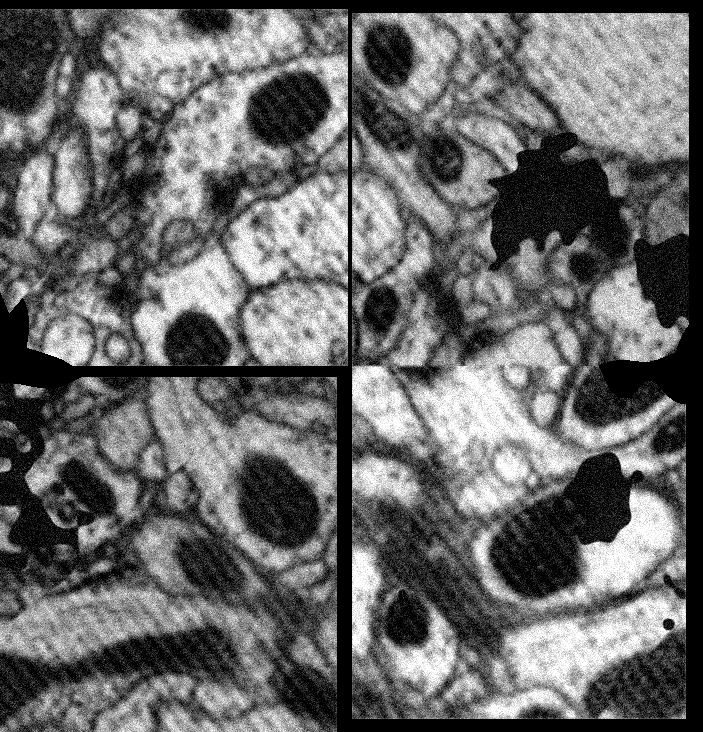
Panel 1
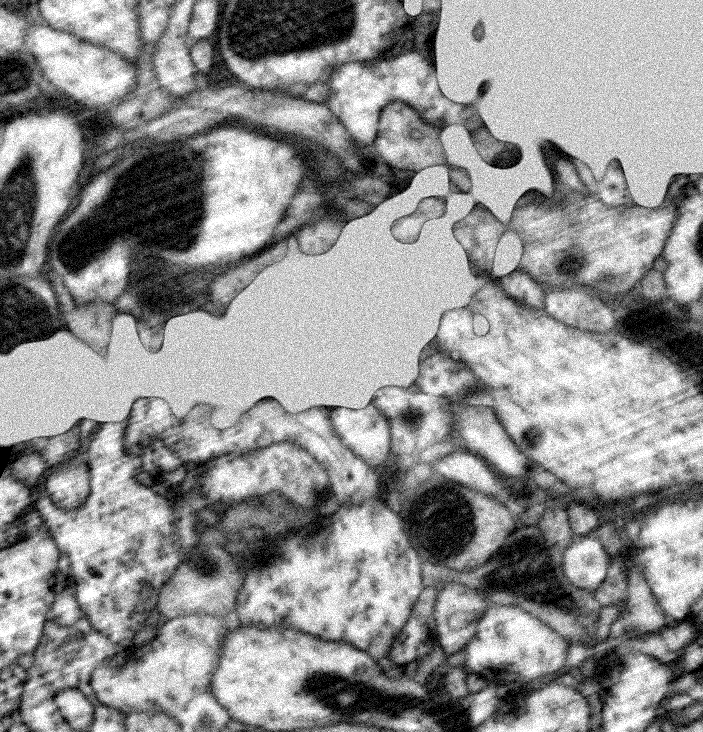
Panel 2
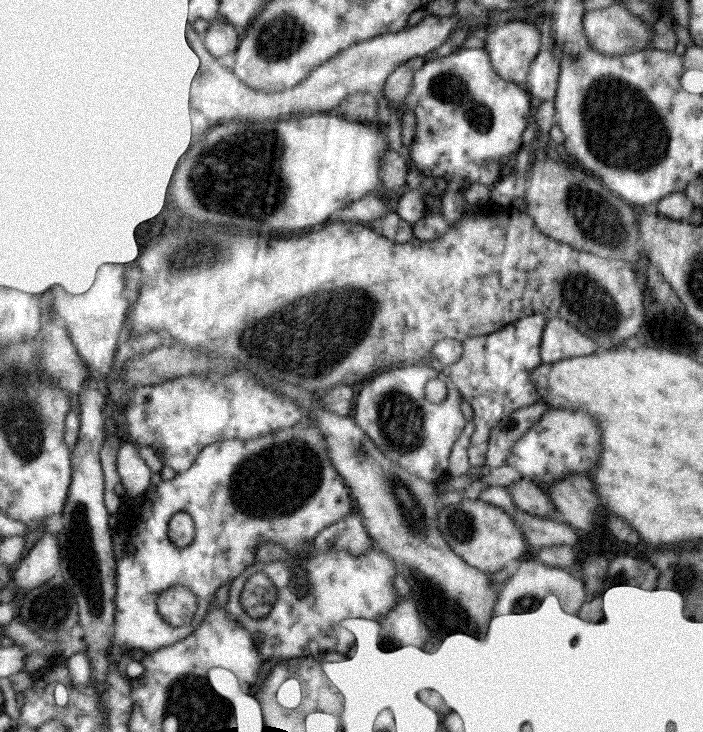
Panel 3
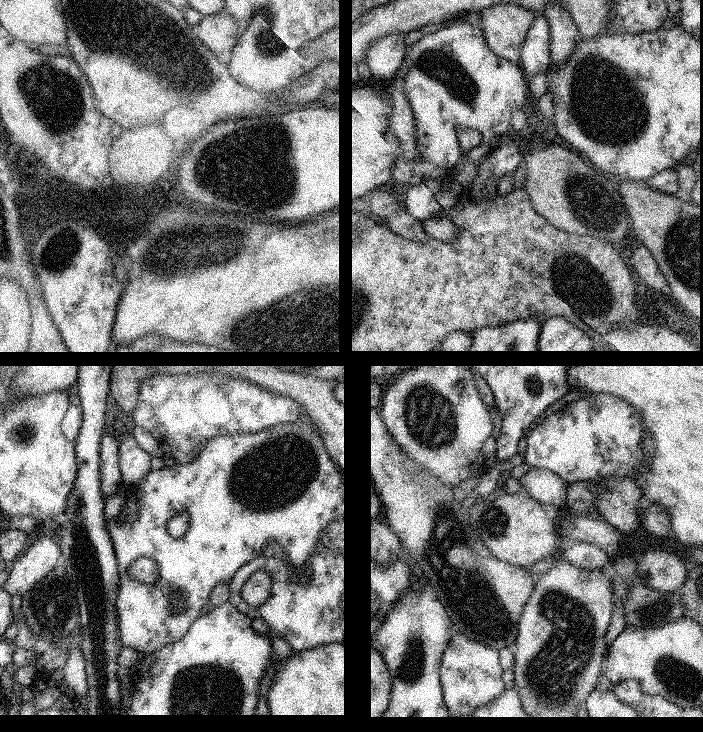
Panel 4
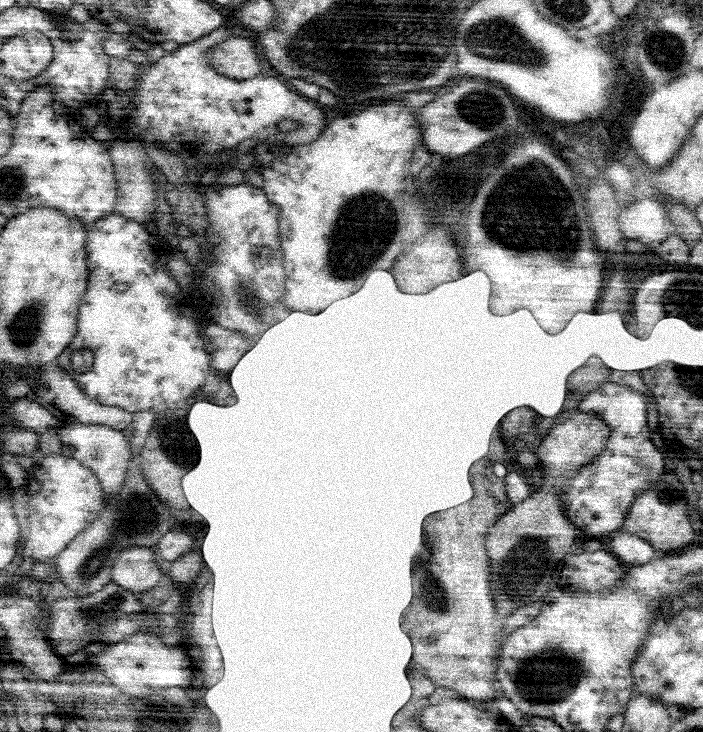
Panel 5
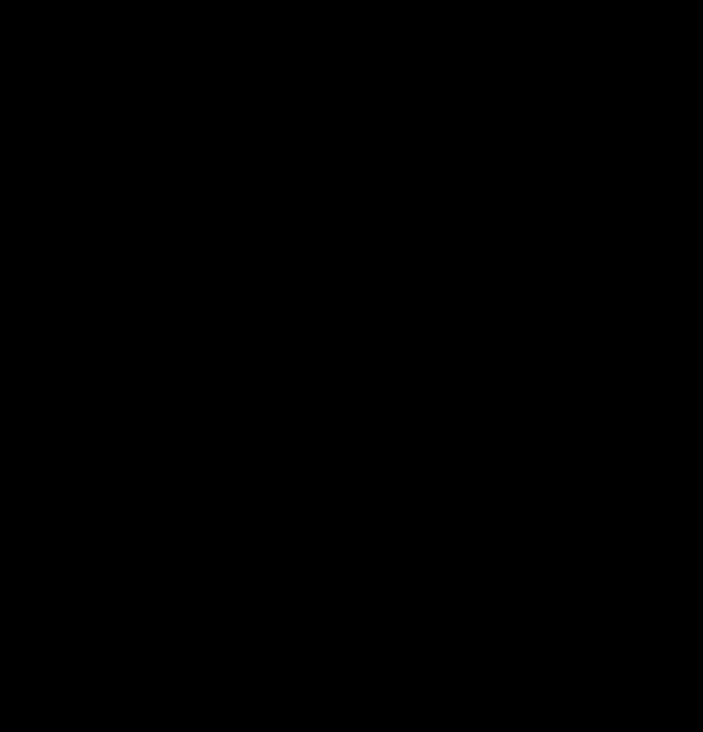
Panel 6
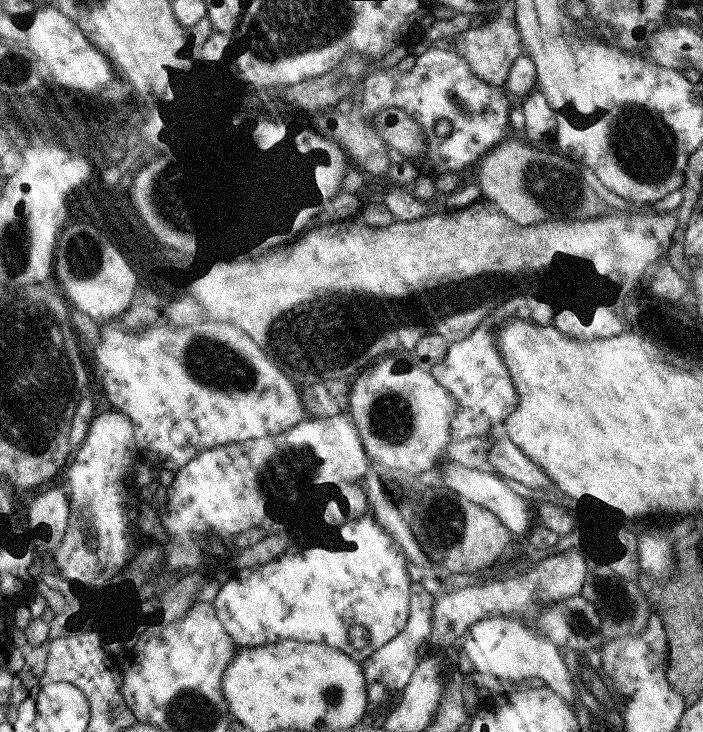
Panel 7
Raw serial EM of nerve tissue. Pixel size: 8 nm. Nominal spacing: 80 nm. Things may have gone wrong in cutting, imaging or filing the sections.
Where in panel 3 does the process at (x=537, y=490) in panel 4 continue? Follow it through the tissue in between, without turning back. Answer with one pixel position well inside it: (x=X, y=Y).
(x=527, y=496)

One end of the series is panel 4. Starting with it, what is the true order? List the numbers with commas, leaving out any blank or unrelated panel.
4, 3, 1, 7, 5, 2

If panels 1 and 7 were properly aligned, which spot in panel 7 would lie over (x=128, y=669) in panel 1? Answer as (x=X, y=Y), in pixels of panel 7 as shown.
(x=486, y=302)

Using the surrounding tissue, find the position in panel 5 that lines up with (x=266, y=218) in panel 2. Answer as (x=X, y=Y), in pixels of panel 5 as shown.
(x=503, y=304)

